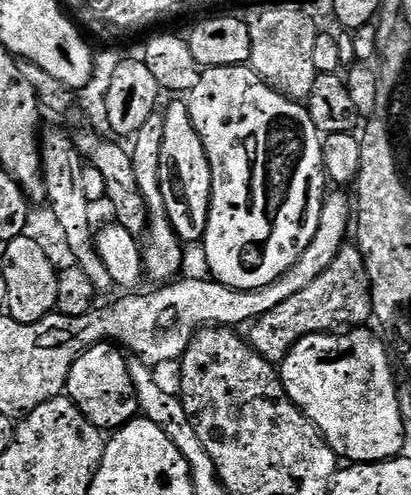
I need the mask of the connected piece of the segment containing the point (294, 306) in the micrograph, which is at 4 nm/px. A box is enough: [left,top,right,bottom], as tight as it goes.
[246,245,372,365]

